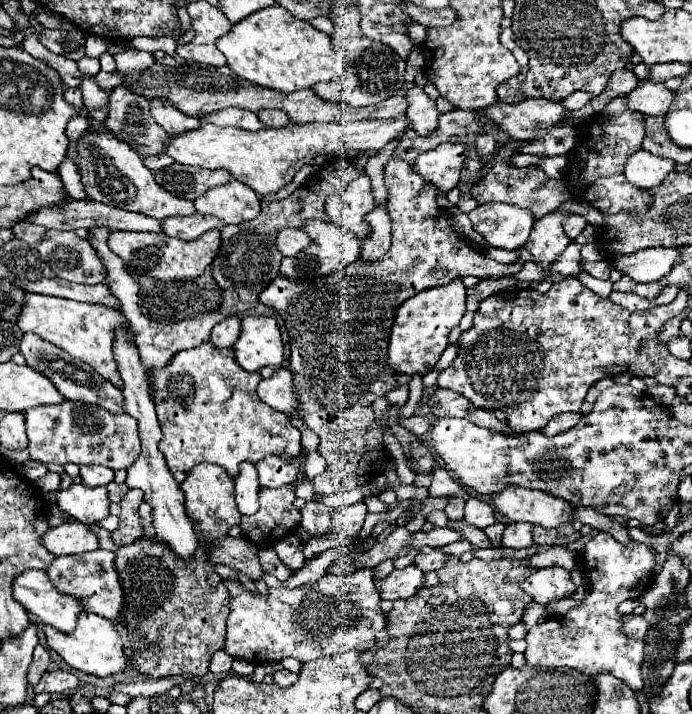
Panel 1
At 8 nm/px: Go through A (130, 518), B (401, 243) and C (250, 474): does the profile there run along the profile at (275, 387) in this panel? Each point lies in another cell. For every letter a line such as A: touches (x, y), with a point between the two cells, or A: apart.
A: apart
B: touches (294, 389)
C: apart

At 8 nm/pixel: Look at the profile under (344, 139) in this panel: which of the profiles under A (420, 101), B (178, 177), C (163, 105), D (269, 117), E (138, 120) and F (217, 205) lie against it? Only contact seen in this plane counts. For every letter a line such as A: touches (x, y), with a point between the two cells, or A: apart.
A: touches (409, 120)
B: touches (206, 168)
C: touches (186, 130)
D: touches (280, 127)
E: touches (165, 144)
F: touches (247, 185)

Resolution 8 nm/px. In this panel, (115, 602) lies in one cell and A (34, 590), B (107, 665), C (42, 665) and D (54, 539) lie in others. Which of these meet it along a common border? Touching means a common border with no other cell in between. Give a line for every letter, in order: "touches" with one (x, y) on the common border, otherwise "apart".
A: touches (63, 592)
B: touches (101, 616)
C: apart
D: touches (78, 553)

